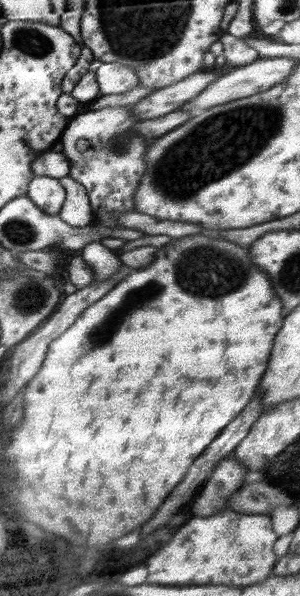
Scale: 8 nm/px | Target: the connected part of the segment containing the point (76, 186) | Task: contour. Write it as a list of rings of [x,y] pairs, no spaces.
[[[69,174],[59,178],[59,181],[66,194],[64,204],[57,215],[70,226],[82,228],[91,224],[94,218],[87,190]]]

